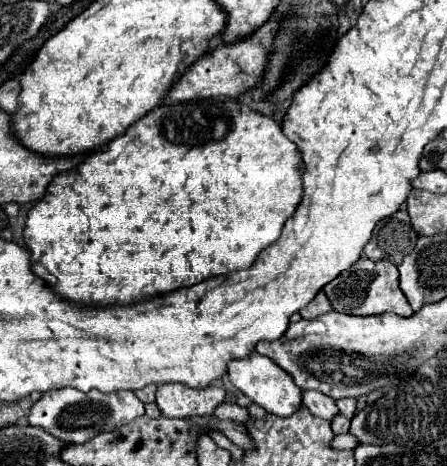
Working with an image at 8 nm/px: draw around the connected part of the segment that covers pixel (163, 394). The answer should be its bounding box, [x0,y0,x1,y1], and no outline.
[156,383,226,419]

